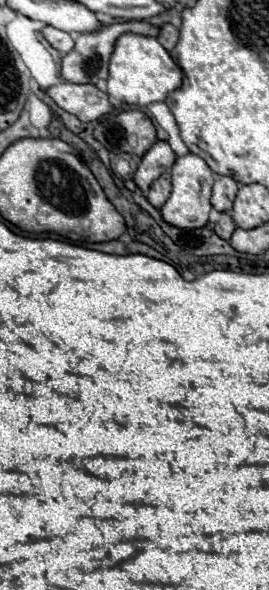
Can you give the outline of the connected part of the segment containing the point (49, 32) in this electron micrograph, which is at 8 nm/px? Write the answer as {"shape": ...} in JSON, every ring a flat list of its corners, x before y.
{"shape":[[44,26,42,30,42,36,50,42,52,48,56,48,60,54,66,54,74,48,74,38,68,34,68,32,62,32,58,28,52,28,52,26]]}

